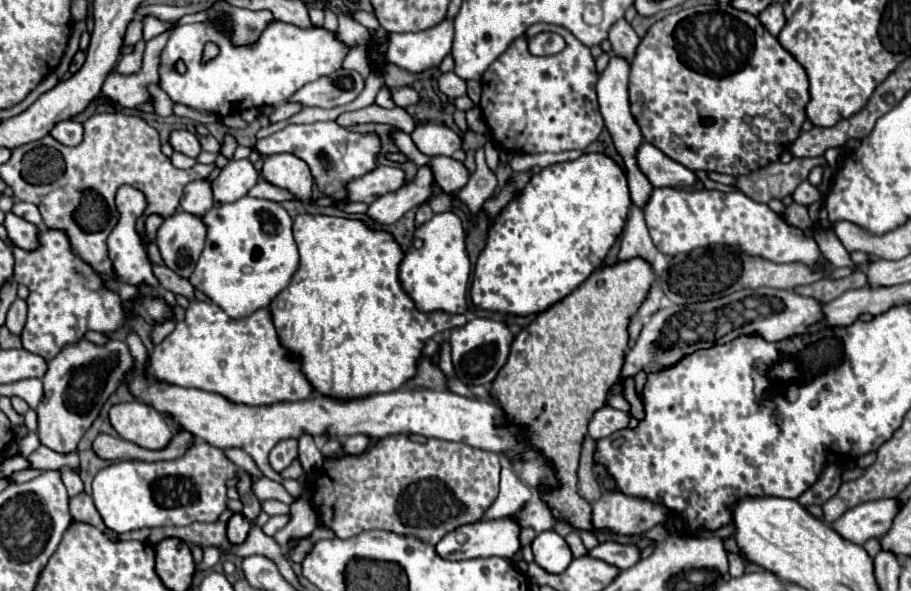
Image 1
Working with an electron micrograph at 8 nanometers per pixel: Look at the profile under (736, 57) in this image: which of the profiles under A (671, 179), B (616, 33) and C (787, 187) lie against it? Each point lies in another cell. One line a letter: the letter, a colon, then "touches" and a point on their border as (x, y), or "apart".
A: touches (670, 157)
B: touches (636, 49)
C: touches (758, 168)

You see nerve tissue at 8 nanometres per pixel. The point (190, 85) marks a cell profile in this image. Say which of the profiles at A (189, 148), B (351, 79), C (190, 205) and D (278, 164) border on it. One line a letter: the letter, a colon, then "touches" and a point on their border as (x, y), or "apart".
A: apart
B: touches (312, 80)
C: apart
D: apart

